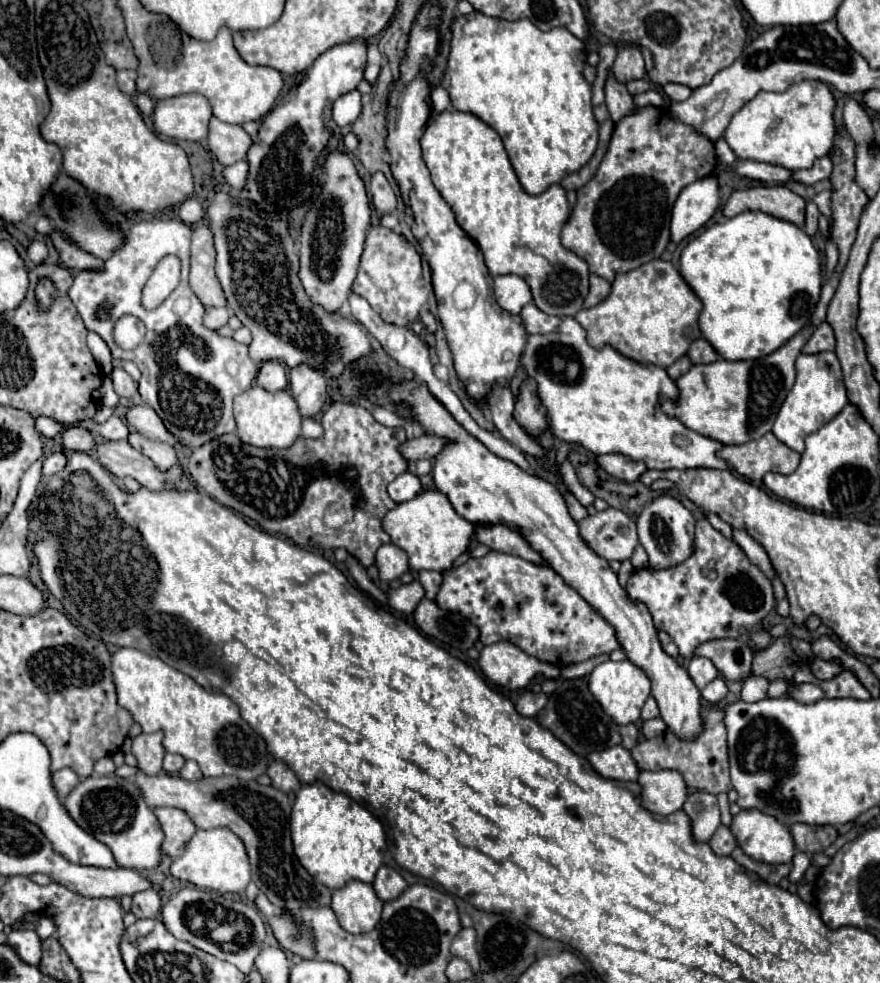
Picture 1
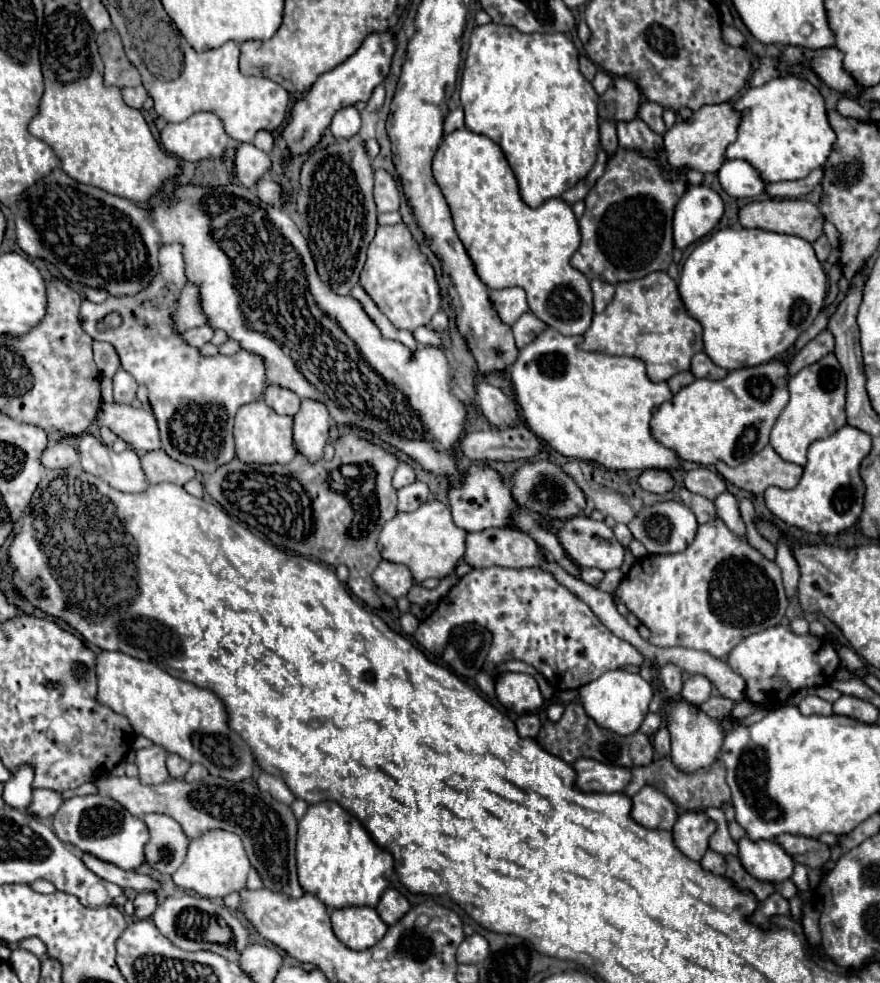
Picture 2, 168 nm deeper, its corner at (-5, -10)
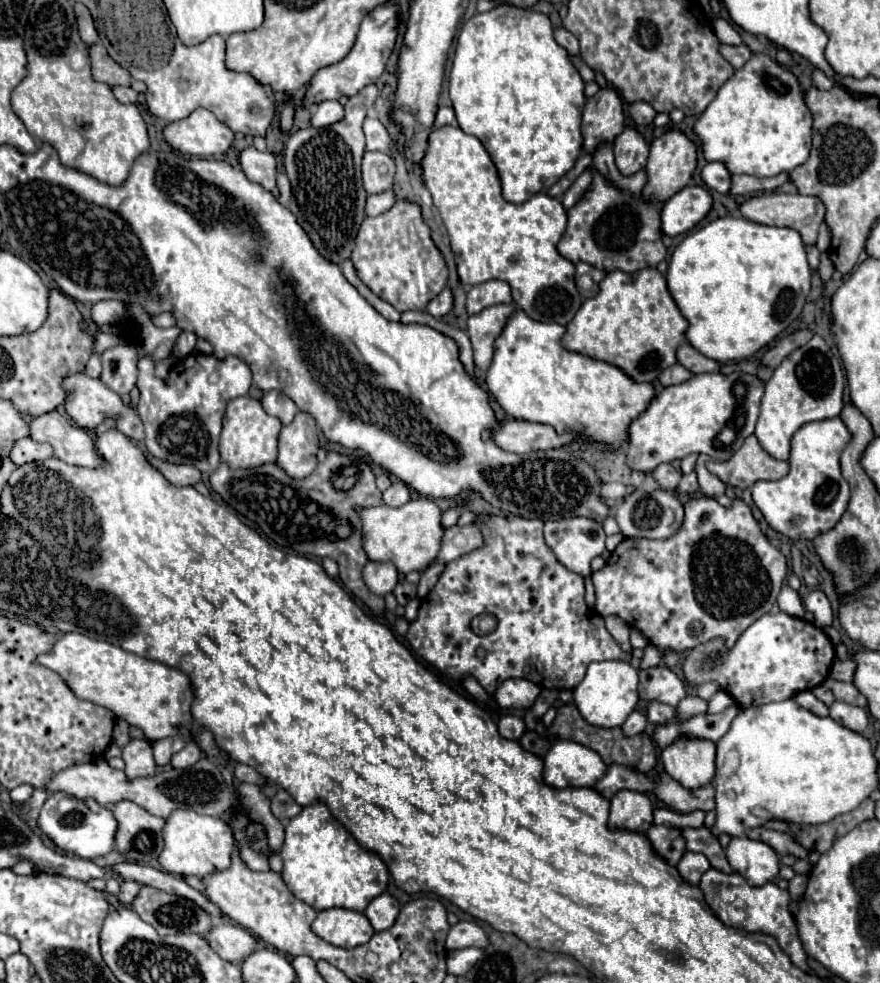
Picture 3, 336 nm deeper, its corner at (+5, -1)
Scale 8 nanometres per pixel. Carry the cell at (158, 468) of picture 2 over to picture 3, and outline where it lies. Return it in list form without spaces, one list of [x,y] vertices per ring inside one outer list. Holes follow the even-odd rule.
[[[149,457],[149,463],[155,465],[169,483],[177,485],[177,487],[185,487],[185,485],[197,485],[201,481],[201,471],[197,471],[197,467],[189,467],[189,465],[171,465],[165,463],[161,459],[153,459]]]

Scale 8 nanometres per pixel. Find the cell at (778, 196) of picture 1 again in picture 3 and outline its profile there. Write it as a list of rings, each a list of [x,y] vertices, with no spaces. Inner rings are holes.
[[[765,193],[765,195],[757,195],[747,199],[741,205],[741,215],[749,221],[755,223],[763,223],[763,225],[775,225],[775,227],[791,227],[795,231],[801,233],[805,245],[815,245],[817,241],[817,229],[823,223],[825,217],[825,207],[817,197],[809,197],[809,195],[789,195],[789,193]]]

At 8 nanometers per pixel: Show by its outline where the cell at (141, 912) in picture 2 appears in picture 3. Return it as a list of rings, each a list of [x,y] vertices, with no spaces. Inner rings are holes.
[[[121,881],[121,891],[119,891],[117,899],[119,899],[123,905],[129,905],[129,903],[137,897],[139,889],[141,889],[139,883],[133,883],[133,881]]]

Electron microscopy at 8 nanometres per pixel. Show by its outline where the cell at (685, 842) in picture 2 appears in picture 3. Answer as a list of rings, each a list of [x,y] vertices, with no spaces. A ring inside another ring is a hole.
[[[653,825],[645,837],[649,839],[653,851],[657,857],[665,859],[671,867],[679,863],[679,859],[685,853],[685,841],[681,837],[681,831],[677,827],[663,827],[663,825]]]

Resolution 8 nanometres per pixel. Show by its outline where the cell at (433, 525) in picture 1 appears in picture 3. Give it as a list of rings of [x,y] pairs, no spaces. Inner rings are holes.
[[[413,499],[401,507],[363,507],[359,509],[363,523],[363,549],[371,561],[391,561],[399,573],[423,571],[437,557],[441,547],[441,509],[431,499]]]

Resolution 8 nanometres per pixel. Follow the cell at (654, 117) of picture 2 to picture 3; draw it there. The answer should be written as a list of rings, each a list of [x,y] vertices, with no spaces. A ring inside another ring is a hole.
[[[645,101],[631,103],[627,111],[629,111],[631,119],[633,119],[637,125],[651,125],[653,119],[655,119],[655,115],[657,115],[657,111],[655,111],[649,103],[645,103]]]

